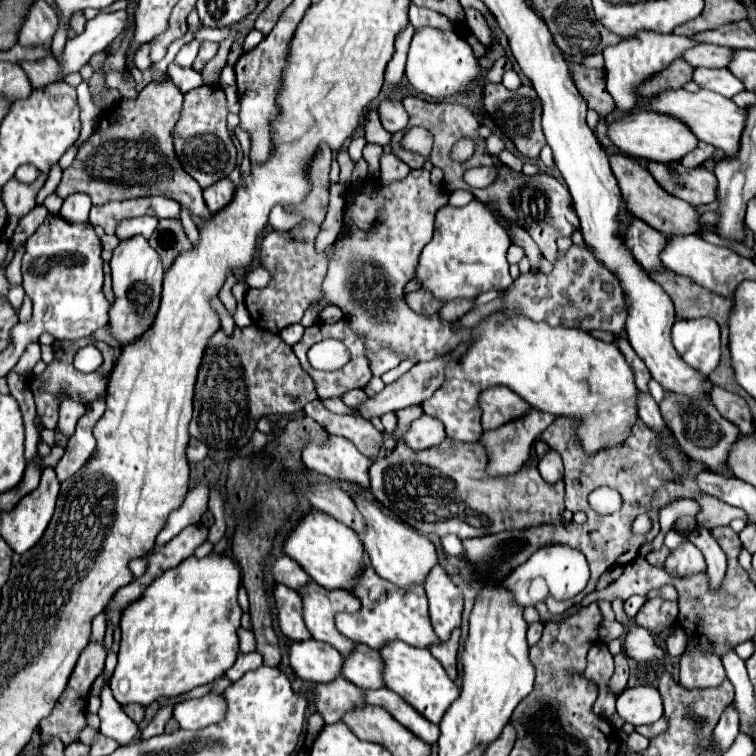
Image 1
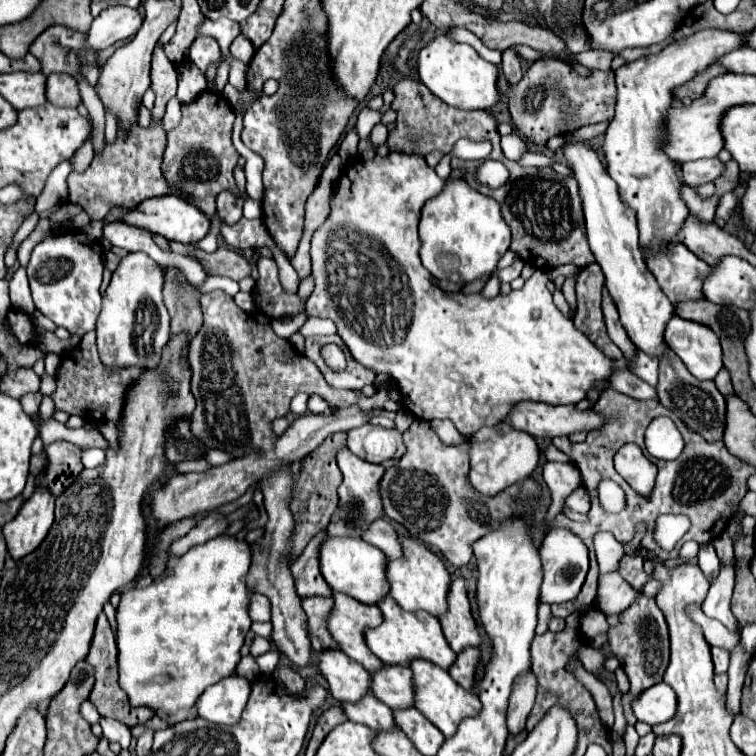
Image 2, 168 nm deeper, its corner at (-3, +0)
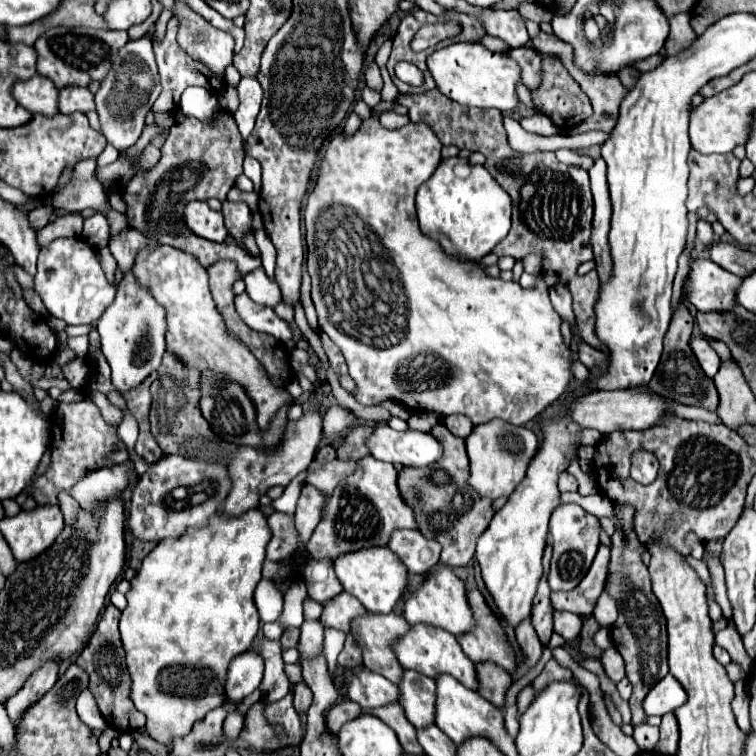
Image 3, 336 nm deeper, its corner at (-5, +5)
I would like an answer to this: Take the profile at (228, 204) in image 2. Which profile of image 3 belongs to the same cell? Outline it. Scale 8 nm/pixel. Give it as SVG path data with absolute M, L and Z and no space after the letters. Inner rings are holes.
M224 201L222 203L222 215L224 215L224 223L228 233L240 241L244 231L248 231L252 227L252 215L246 203L232 203L232 201Z

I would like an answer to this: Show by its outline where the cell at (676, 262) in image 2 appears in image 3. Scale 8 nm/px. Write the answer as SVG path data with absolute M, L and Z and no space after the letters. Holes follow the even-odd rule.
M690 259L686 279L686 299L698 311L732 309L732 291L736 291L740 277L724 271L710 259Z

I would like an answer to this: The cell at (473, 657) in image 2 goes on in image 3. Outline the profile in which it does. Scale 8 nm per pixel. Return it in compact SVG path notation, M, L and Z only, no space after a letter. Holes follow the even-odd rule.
M484 661L476 663L476 677L478 677L478 693L492 705L504 709L504 695L512 683L510 673L506 673L496 663Z

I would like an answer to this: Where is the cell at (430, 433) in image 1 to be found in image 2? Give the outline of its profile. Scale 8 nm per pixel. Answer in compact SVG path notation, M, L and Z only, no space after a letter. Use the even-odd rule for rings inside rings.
M432 420L430 424L432 424L432 430L438 434L438 438L440 438L444 444L454 446L454 444L462 444L462 442L468 440L466 436L462 436L462 434L454 428L454 424L452 424L450 420Z

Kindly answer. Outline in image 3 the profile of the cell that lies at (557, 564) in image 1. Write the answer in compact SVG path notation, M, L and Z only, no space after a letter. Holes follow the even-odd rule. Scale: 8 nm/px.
M560 505L550 517L550 535L554 545L554 555L548 573L548 585L552 591L572 591L588 573L594 549L598 549L598 519L586 513L580 505Z

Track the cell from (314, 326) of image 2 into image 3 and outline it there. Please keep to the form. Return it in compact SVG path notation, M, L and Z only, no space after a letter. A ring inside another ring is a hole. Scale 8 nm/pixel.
M242 293L242 295L236 297L236 311L240 313L242 321L248 327L252 327L256 331L262 331L262 333L270 333L270 335L274 335L280 341L292 339L292 327L290 327L290 323L284 321L284 319L280 319L272 311L272 307L254 303L246 293Z

